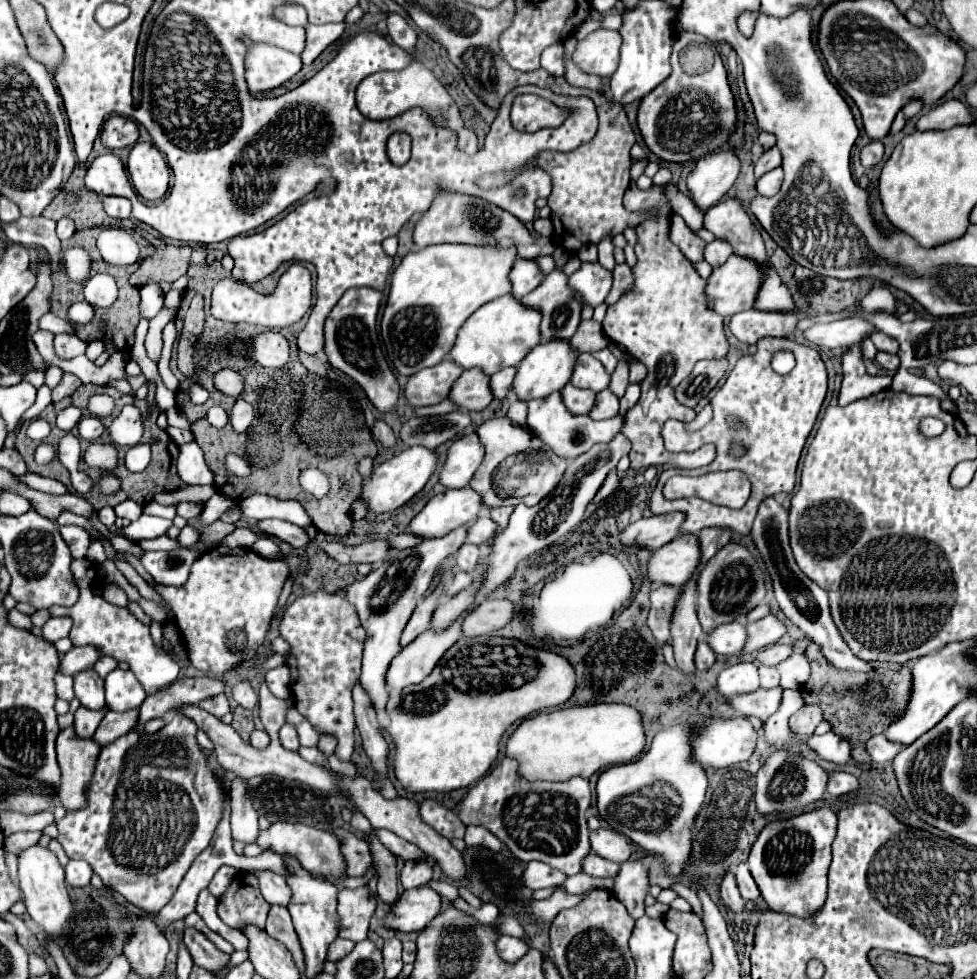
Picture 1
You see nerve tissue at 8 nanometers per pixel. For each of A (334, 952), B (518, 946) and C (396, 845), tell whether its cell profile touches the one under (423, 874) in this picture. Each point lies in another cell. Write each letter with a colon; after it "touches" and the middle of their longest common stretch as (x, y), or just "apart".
A: apart
B: apart
C: touches (416, 861)

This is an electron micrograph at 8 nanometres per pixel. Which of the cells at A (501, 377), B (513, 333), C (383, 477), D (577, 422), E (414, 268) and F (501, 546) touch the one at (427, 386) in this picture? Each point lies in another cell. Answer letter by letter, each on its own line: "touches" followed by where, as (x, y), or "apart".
A: apart
B: touches (455, 363)
C: apart
D: apart
E: touches (426, 368)
F: apart

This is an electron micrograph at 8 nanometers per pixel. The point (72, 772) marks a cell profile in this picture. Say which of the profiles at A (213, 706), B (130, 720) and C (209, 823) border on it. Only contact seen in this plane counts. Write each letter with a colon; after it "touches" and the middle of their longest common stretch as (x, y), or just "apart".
A: apart
B: touches (96, 741)
C: touches (89, 783)

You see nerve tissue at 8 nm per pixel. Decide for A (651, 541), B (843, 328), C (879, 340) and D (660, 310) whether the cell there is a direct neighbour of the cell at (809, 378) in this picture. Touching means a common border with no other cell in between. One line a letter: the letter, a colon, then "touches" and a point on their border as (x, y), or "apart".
A: touches (672, 512)
B: touches (812, 346)
C: apart
D: touches (662, 436)

